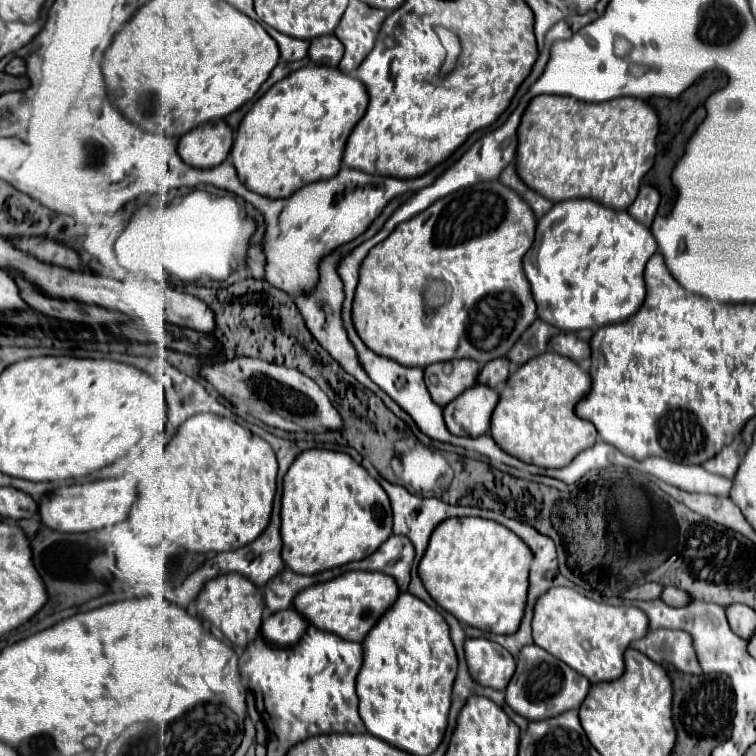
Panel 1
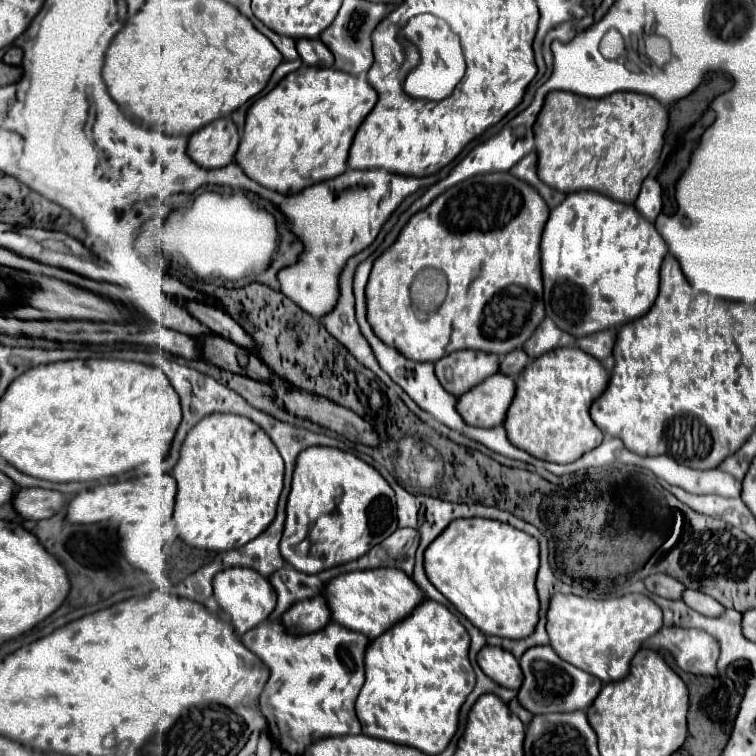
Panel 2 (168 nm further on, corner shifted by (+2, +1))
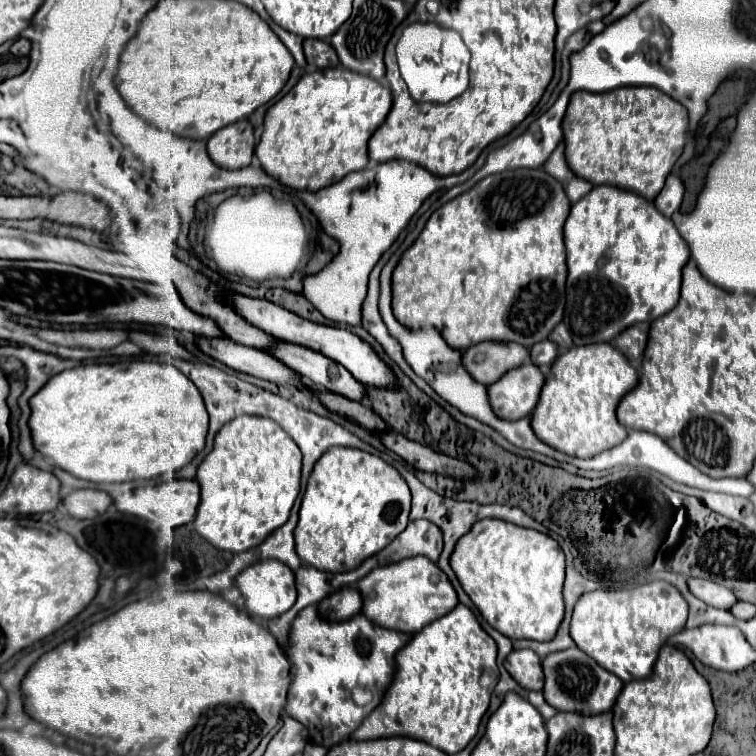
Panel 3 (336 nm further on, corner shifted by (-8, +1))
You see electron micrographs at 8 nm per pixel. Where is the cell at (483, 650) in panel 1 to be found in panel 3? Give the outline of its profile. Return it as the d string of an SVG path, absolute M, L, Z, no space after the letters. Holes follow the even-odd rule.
M520 649L512 651L512 655L506 659L508 673L528 691L542 691L544 687L544 671L542 671L542 659L530 651Z

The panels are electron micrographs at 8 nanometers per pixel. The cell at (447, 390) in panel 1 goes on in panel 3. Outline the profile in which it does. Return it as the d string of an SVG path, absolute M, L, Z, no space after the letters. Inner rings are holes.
M482 341L466 349L464 367L468 373L484 383L496 383L506 371L520 367L530 357L530 349L518 343L502 343L502 341Z

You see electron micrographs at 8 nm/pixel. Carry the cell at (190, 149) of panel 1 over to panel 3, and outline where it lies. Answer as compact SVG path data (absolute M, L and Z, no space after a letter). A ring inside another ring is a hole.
M248 119L236 121L234 125L216 131L208 141L210 159L214 159L216 165L226 169L248 167L254 157L254 147L254 127Z

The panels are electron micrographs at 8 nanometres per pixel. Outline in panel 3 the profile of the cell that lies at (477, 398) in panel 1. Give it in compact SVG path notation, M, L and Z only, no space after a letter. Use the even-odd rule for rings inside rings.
M524 363L508 371L498 383L488 387L492 409L502 419L522 419L530 415L540 399L544 373L534 363Z

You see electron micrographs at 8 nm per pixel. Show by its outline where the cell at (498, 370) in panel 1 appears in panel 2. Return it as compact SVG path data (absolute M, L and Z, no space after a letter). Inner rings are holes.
M516 349L516 351L508 353L508 355L500 361L500 369L498 369L498 371L504 373L504 375L508 375L508 377L512 377L512 379L516 379L516 377L520 377L526 361L528 361L528 355L526 355L522 349Z

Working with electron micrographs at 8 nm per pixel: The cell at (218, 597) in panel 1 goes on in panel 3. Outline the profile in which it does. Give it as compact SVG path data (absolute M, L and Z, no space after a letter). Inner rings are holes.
M268 559L268 561L258 561L244 569L236 577L236 587L242 591L246 597L246 611L254 617L278 617L286 613L294 603L296 603L296 585L294 585L294 571L286 567L282 561Z

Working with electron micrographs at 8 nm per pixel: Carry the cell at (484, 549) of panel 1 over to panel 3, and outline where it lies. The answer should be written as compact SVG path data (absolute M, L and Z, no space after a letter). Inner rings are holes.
M482 519L474 523L470 533L466 533L452 555L452 569L462 583L462 589L470 595L470 599L480 609L482 617L498 629L508 639L534 639L534 641L548 641L560 629L564 619L564 597L562 587L566 579L566 555L556 539L544 535L536 529L520 527L502 519Z

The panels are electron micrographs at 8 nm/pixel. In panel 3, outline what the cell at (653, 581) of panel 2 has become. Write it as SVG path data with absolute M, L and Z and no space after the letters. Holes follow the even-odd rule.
M688 579L688 587L698 599L702 599L704 603L714 605L718 609L730 609L730 607L734 607L734 603L738 603L738 597L730 589L714 583L714 581Z

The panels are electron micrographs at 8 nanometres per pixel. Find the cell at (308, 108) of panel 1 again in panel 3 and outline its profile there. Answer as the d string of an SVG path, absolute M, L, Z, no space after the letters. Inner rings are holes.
M316 69L314 73L302 75L296 87L268 109L264 117L264 133L256 147L256 157L260 159L264 171L276 181L292 189L318 191L368 165L368 139L384 123L390 107L392 93L378 81L350 69Z

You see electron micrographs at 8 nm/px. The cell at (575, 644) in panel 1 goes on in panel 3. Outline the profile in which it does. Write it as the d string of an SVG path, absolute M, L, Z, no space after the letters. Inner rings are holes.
M658 579L636 589L596 589L584 593L574 607L570 633L578 649L628 683L652 673L660 647L668 637L684 629L686 619L688 601L684 595L672 583Z

